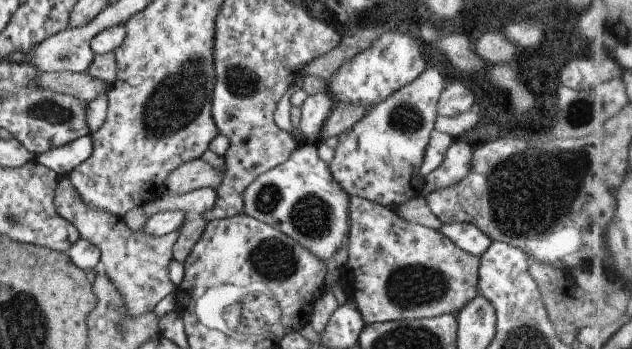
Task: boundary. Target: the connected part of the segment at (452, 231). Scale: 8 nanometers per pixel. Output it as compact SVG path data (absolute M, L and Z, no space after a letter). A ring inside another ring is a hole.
M469 223L443 224L440 232L458 248L478 258L482 257L493 242L490 236Z

